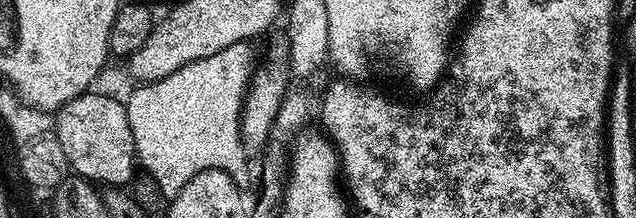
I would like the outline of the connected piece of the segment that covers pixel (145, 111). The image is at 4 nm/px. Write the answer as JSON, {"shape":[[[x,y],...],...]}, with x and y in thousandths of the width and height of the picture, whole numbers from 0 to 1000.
{"shape":[[[387,188],[368,197],[368,216],[343,234],[343,252],[324,252],[324,271],[280,307],[280,326],[255,362],[215,385],[214,413],[198,445],[219,771],[239,812],[242,839],[248,839],[259,904],[275,904],[280,876],[286,876],[286,858],[292,858],[292,839],[299,839],[299,821],[305,821],[305,803],[325,775],[347,775],[360,794],[373,839],[382,835],[392,725],[379,628],[379,518],[384,505],[385,431],[396,381],[399,303],[406,280],[406,261],[396,248],[396,216]]]}

